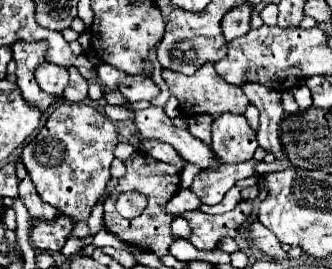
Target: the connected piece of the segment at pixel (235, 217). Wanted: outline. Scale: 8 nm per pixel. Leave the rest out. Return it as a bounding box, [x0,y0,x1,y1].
[182,201,254,251]

